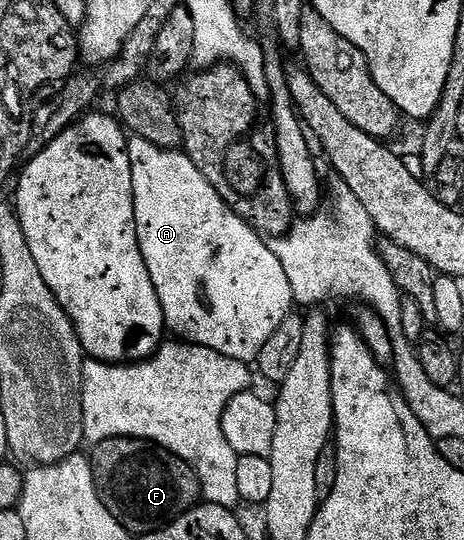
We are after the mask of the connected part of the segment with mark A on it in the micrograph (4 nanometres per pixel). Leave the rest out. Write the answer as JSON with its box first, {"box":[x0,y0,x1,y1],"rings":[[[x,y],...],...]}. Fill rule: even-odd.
{"box":[128,136,295,363],"rings":[[[130,136],[128,143],[137,238],[139,247],[143,251],[143,259],[147,263],[147,271],[151,271],[151,283],[155,283],[155,295],[159,295],[159,303],[163,307],[166,330],[174,338],[199,347],[211,347],[211,351],[219,351],[219,355],[227,355],[231,359],[246,363],[256,362],[259,351],[263,351],[263,343],[267,343],[267,339],[271,339],[271,335],[275,335],[275,327],[279,327],[279,323],[283,323],[283,319],[290,317],[295,309],[291,295],[291,283],[283,271],[283,266],[279,264],[279,259],[275,259],[270,242],[256,229],[252,229],[242,217],[235,215],[235,211],[231,211],[231,207],[227,207],[227,203],[215,191],[215,187],[211,187],[211,183],[207,183],[203,171],[199,171],[199,167],[195,167],[195,163],[191,163],[191,159],[184,151],[155,147],[155,143],[147,143],[147,139],[139,139],[135,136]]]}

